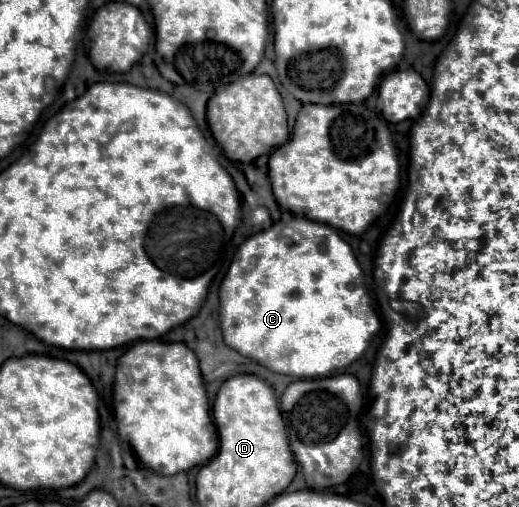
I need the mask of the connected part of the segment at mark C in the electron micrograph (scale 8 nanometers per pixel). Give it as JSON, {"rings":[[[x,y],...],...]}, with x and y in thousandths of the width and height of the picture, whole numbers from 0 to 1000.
{"rings":[[[570,426],[555,438],[532,438],[459,485],[424,560],[424,647],[432,675],[536,738],[563,746],[636,742],[644,730],[694,706],[732,647],[732,627],[713,600],[705,568],[682,568],[690,548],[697,548],[697,533],[682,497],[644,450]]]}

